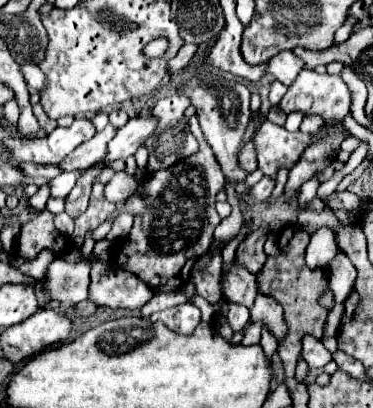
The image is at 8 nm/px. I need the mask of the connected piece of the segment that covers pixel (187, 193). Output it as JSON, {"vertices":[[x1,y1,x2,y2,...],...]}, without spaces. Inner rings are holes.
{"vertices":[[190,117,190,131,194,133,194,137,198,139,200,147,194,155,174,163,172,167,160,169,156,173,150,173,144,179,144,205,146,211,144,215,136,215,134,217,134,227,128,233,128,237,120,243,118,247,118,255,116,255,116,265,120,269,126,269,134,275,138,275,152,291,174,291,180,289,188,279,190,279,190,269,194,265,194,261,206,253,206,249,212,245,214,241,214,229,220,223,220,215,216,213,216,205,210,203,204,209,204,191,207,191,210,196,216,196,223,189,226,179,222,177,222,169,218,165,218,161,214,161,214,153,210,149,210,145,206,143,202,131,198,129,198,119]]}

